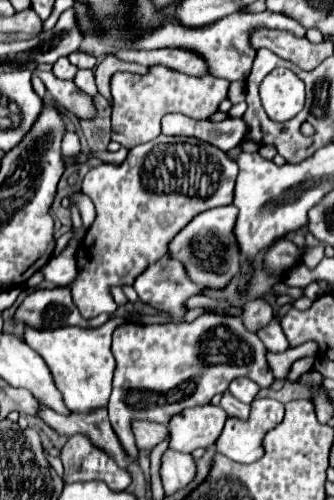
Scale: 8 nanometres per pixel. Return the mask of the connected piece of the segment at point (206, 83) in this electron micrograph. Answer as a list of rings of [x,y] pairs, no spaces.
[[[153,66],[149,74],[137,76],[129,72],[117,72],[111,78],[111,94],[113,94],[113,128],[111,140],[119,142],[123,148],[133,148],[137,144],[149,142],[161,134],[161,118],[169,112],[179,112],[189,118],[205,120],[213,112],[221,100],[227,98],[229,80],[213,78],[213,76],[185,76],[165,66]]]

